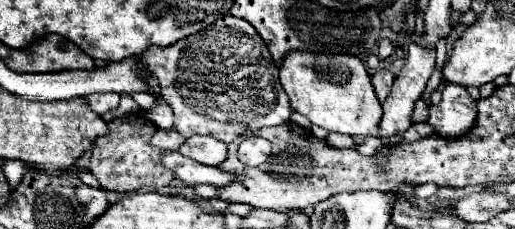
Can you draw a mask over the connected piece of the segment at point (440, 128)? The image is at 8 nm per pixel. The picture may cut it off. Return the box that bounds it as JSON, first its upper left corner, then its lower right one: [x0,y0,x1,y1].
[428,83,476,139]

